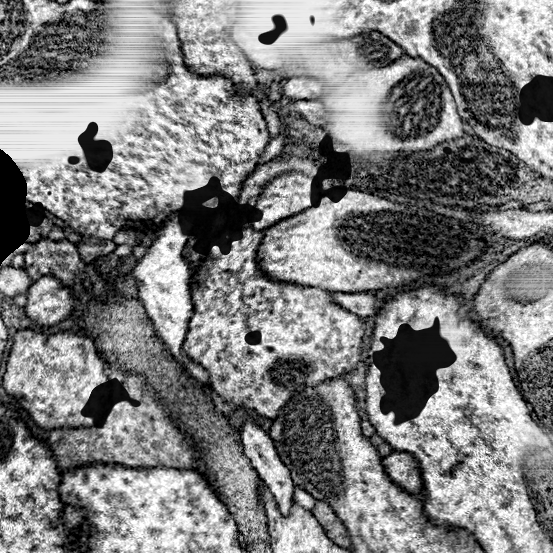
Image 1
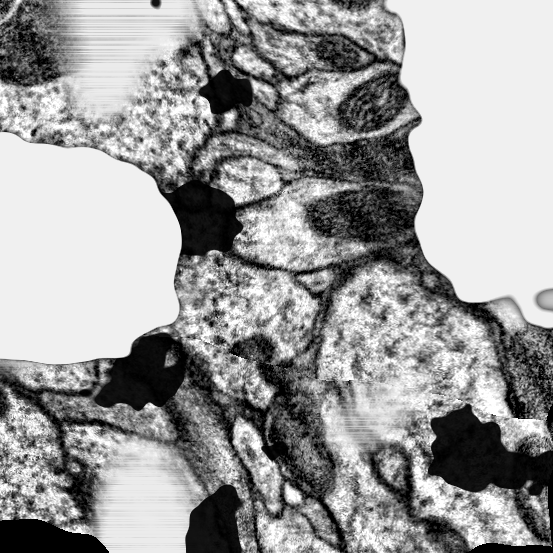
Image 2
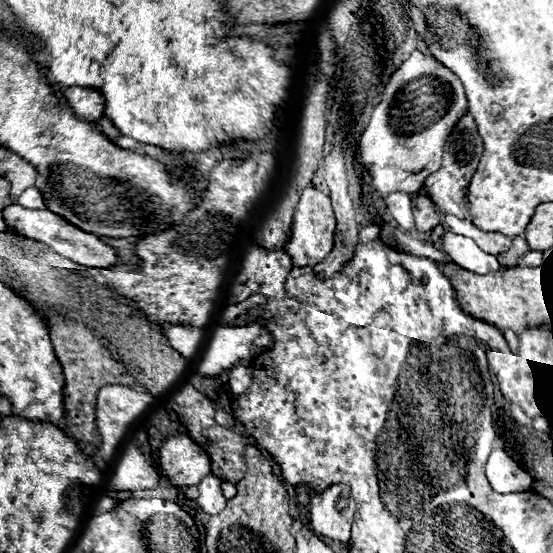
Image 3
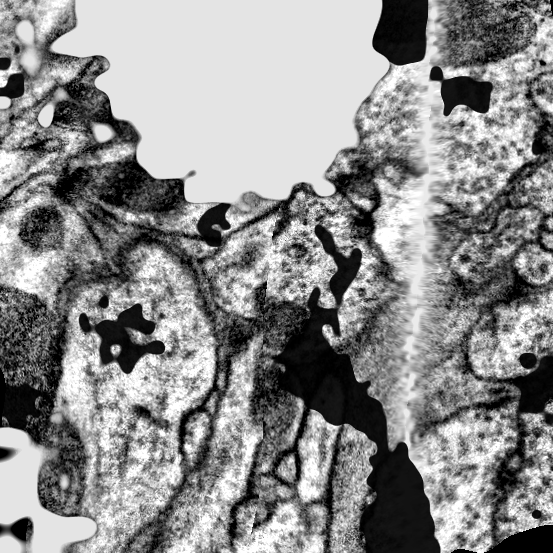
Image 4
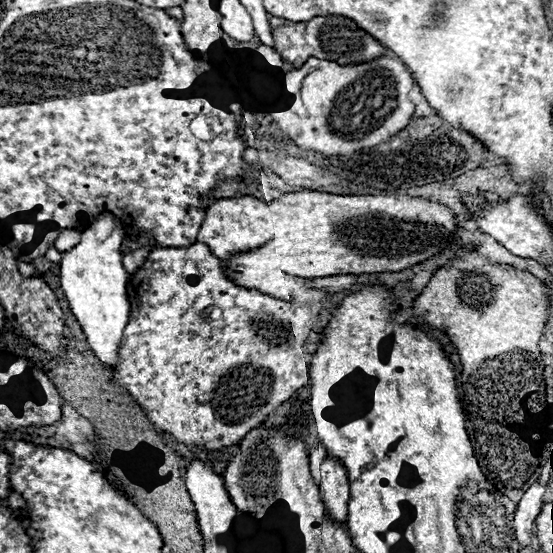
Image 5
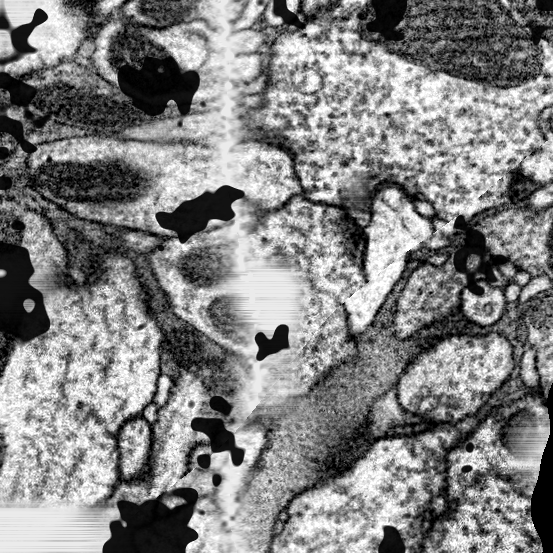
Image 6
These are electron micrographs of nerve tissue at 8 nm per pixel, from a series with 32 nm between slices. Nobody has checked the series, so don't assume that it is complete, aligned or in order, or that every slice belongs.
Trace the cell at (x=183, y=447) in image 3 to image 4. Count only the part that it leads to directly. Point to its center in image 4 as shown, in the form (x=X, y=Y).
(x=535, y=266)

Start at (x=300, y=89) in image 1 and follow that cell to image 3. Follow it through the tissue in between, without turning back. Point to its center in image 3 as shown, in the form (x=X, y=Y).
(x=426, y=217)

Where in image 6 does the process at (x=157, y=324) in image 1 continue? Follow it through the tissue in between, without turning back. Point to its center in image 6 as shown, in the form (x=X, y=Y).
(x=397, y=242)

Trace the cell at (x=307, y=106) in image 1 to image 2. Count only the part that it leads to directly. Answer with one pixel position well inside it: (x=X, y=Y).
(x=265, y=92)

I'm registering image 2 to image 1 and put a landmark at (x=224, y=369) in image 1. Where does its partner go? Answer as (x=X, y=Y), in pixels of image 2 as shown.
(x=224, y=360)

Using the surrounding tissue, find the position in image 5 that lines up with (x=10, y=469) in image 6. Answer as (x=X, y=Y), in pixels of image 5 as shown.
(x=446, y=531)

